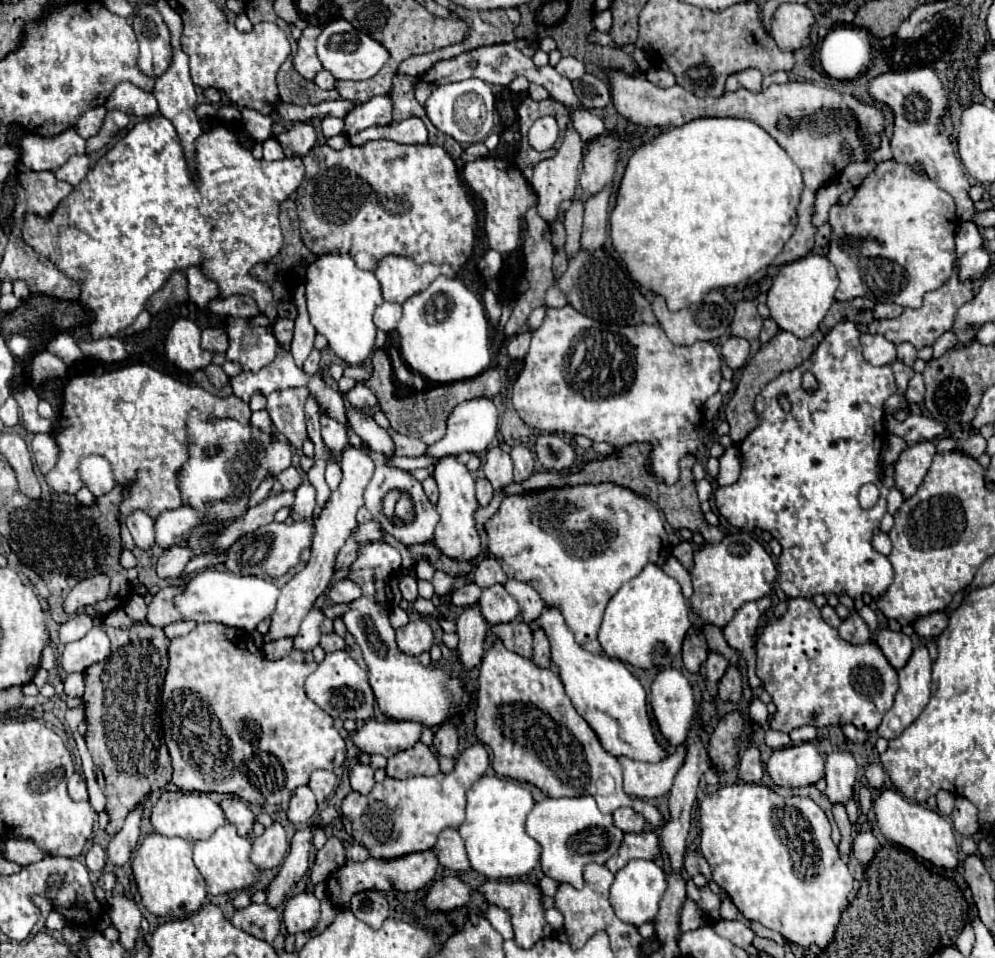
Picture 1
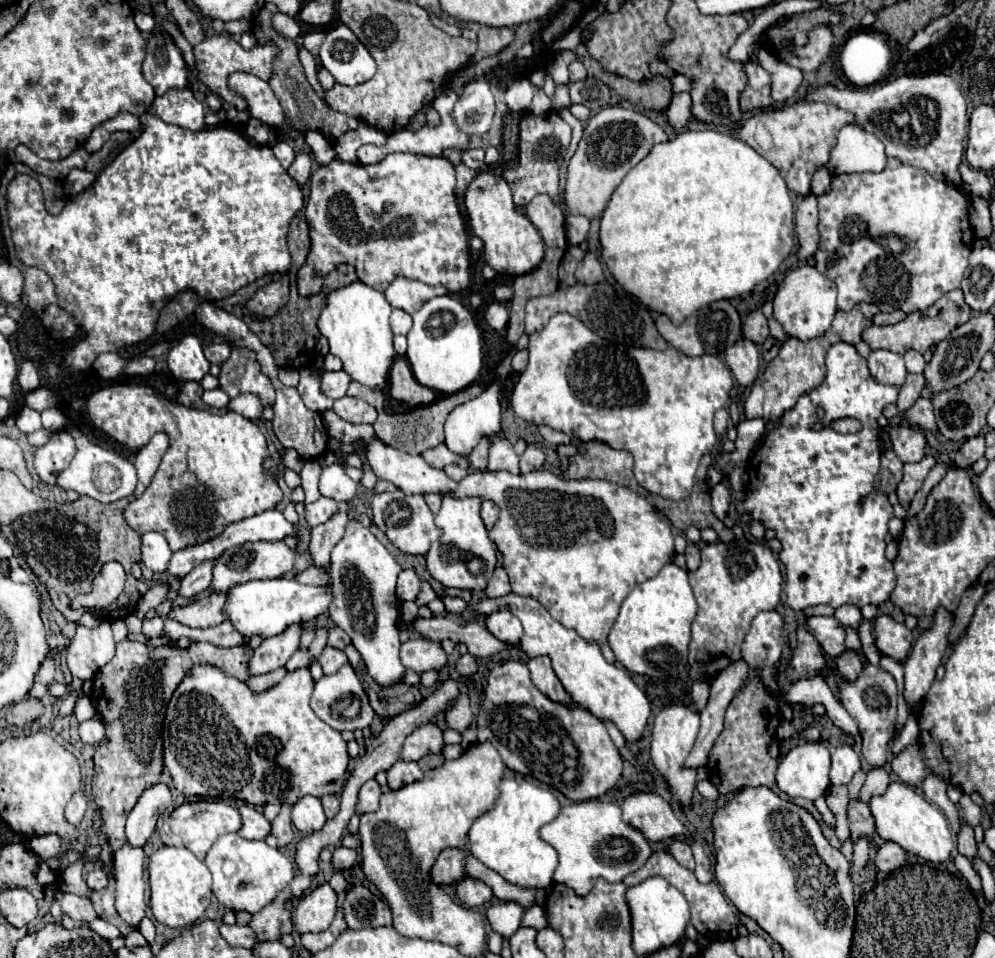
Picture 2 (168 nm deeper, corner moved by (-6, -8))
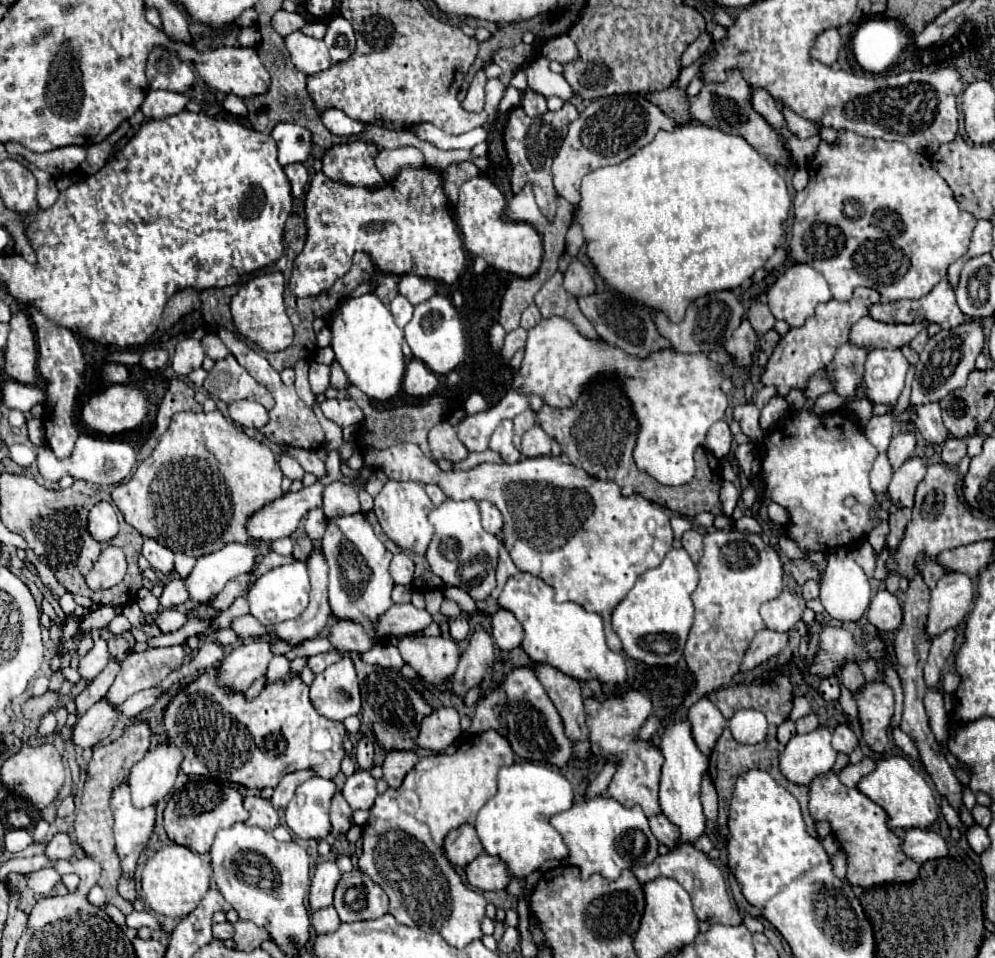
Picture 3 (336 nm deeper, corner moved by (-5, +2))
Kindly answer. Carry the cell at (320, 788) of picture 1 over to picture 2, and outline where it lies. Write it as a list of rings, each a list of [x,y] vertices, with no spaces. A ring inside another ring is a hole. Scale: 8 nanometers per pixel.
[[[326,795],[322,797],[322,805],[324,805],[324,813],[328,819],[336,817],[336,813],[340,811],[340,799],[336,795]]]

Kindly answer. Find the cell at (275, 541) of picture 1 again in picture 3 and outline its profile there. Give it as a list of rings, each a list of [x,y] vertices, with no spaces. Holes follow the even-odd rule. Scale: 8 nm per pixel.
[[[249,539],[247,543],[229,543],[223,549],[203,555],[197,559],[195,569],[191,571],[191,575],[187,577],[187,589],[189,595],[195,603],[207,603],[211,601],[221,589],[223,585],[227,585],[227,581],[243,575],[243,573],[253,573],[253,569],[261,563],[261,559],[271,551],[271,543],[263,541],[263,539]]]

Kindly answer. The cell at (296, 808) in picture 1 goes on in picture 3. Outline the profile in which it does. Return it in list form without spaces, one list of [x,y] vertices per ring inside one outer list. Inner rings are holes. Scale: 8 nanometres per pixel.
[[[311,777],[295,791],[293,801],[285,809],[287,825],[301,839],[323,839],[331,831],[329,801],[337,791],[333,781]]]

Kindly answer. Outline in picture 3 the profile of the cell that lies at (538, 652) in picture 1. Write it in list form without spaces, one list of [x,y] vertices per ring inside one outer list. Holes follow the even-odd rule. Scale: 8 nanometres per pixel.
[[[535,663],[535,675],[557,707],[567,735],[575,741],[575,755],[589,755],[589,729],[585,725],[585,705],[581,697],[579,681],[563,675],[547,663]]]

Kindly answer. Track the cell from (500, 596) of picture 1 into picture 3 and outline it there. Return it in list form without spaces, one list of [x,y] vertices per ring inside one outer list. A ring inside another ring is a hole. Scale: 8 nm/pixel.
[[[499,609],[491,617],[491,635],[499,649],[511,651],[521,645],[523,641],[523,627],[515,619],[515,615],[507,609]]]

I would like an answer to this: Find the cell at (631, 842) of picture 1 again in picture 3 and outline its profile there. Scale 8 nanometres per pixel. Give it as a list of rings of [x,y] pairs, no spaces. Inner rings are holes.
[[[683,843],[675,851],[671,851],[667,855],[659,855],[653,863],[649,863],[645,867],[633,867],[633,875],[639,879],[639,883],[647,883],[661,875],[675,879],[691,895],[693,911],[699,921],[707,921],[709,925],[717,925],[717,923],[739,925],[741,923],[741,915],[733,907],[729,888],[723,879],[721,870],[707,859],[707,855],[703,851],[697,851],[691,843]]]

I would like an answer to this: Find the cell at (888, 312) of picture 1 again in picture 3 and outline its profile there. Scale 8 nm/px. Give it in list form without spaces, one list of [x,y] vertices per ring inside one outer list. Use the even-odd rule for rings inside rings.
[[[943,279],[929,295],[919,301],[901,299],[895,303],[877,303],[869,307],[869,315],[877,321],[885,323],[913,323],[913,321],[929,321],[937,323],[943,329],[957,327],[965,321],[965,315],[955,303],[955,293],[951,291],[947,279]]]

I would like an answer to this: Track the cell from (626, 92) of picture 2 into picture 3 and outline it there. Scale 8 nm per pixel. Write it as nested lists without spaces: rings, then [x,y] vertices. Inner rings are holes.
[[[671,85],[663,91],[653,91],[653,93],[647,93],[645,95],[653,105],[657,105],[667,117],[675,119],[677,123],[683,123],[683,121],[689,121],[691,115],[689,115],[689,99],[687,99],[687,93],[677,87],[677,85]]]

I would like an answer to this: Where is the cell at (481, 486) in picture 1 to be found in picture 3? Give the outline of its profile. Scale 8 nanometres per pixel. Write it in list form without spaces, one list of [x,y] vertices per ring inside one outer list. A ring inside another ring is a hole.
[[[479,501],[479,507],[481,507],[481,517],[483,517],[483,529],[487,533],[501,535],[501,527],[503,527],[501,511],[491,501]]]

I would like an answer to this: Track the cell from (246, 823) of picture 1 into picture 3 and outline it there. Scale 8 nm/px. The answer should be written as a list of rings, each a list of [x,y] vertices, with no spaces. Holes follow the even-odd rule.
[[[247,795],[245,797],[245,809],[249,811],[247,825],[257,825],[265,831],[273,831],[279,825],[277,811],[271,807],[271,803],[259,795]]]

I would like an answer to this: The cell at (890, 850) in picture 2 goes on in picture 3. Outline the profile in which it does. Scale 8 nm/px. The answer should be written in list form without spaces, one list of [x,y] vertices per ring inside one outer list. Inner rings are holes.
[[[909,829],[901,841],[901,851],[915,863],[939,859],[947,855],[947,843],[941,835],[929,829]]]

